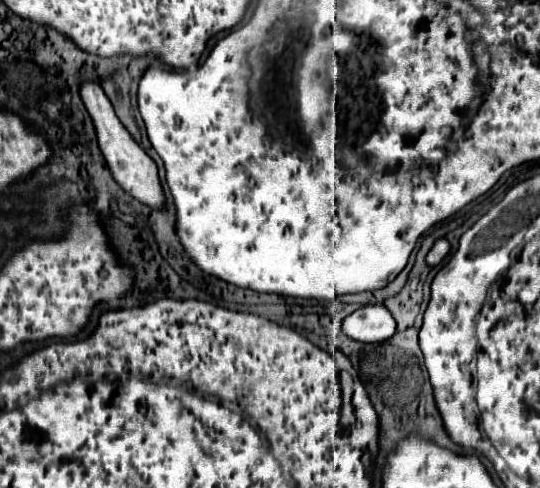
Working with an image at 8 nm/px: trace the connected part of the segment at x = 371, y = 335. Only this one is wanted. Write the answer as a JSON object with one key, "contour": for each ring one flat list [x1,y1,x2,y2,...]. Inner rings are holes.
{"contour":[[366,305,344,319,342,331,354,341,378,343,396,333,396,321,384,305]]}

